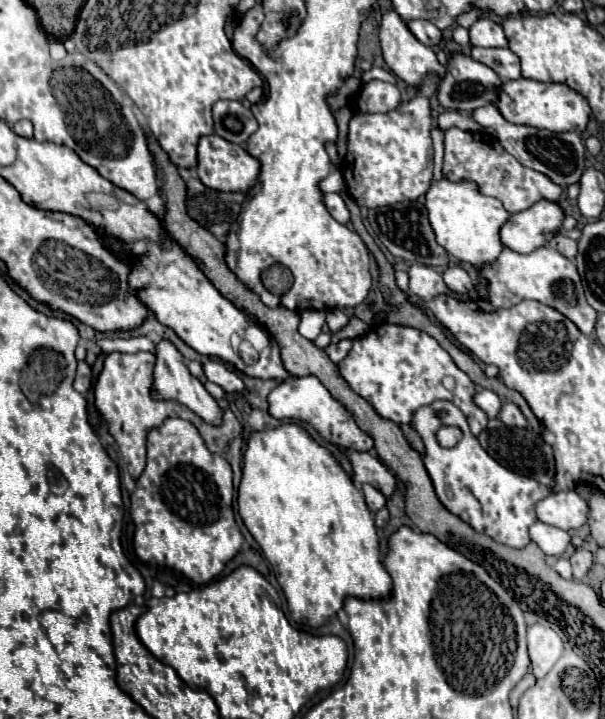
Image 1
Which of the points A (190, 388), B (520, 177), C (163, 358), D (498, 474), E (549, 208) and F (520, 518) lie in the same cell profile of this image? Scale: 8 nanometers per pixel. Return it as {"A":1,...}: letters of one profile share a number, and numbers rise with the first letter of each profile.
{"A":1,"B":2,"C":1,"D":3,"E":4,"F":3}

